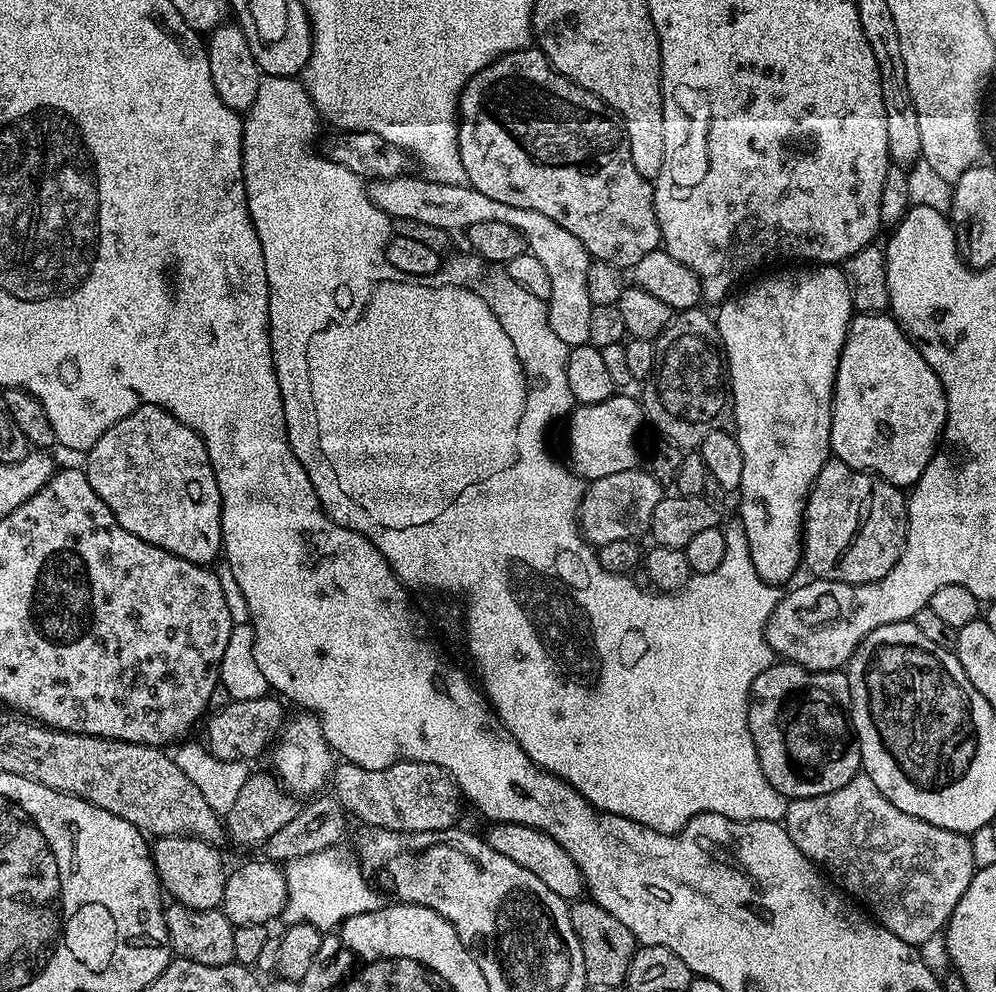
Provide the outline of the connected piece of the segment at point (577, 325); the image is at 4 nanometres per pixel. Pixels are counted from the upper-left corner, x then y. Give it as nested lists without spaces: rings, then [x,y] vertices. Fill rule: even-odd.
[[[405,174],[395,176],[392,180],[374,180],[367,185],[368,196],[376,206],[393,221],[410,220],[423,222],[429,226],[438,226],[450,234],[467,230],[470,226],[478,226],[478,222],[506,222],[506,226],[514,226],[524,235],[528,251],[542,266],[546,266],[546,274],[550,274],[550,298],[547,300],[548,321],[550,330],[562,338],[569,346],[587,344],[590,338],[590,314],[593,304],[590,293],[586,290],[586,270],[590,257],[586,246],[554,222],[554,218],[546,218],[546,214],[538,214],[538,210],[522,210],[522,206],[506,206],[506,202],[494,202],[494,198],[486,198],[476,188],[463,184],[443,184],[425,178],[423,175]]]

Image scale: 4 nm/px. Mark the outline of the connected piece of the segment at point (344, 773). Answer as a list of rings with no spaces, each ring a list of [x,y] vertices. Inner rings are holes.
[[[399,760],[394,766],[386,766],[382,770],[366,770],[357,764],[340,762],[335,765],[330,784],[336,787],[335,799],[339,800],[345,813],[352,815],[353,812],[361,820],[361,825],[369,828],[395,832],[445,832],[457,823],[460,816],[462,793],[450,773],[436,764]]]

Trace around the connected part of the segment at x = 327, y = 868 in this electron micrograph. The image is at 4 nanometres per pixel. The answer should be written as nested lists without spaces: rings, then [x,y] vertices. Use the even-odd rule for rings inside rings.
[[[329,850],[306,854],[306,858],[287,861],[284,877],[288,887],[288,901],[282,916],[288,924],[312,924],[321,930],[335,930],[351,916],[383,908],[386,900],[381,889],[373,886],[355,859],[339,856]]]

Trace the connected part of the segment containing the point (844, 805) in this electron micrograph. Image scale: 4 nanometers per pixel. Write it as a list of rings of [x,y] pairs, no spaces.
[[[857,774],[854,778],[850,778],[850,782],[846,782],[846,786],[842,786],[842,790],[834,790],[830,794],[791,801],[782,823],[790,834],[790,838],[794,838],[794,846],[798,846],[798,850],[802,854],[806,854],[806,858],[810,858],[817,868],[827,873],[853,901],[861,900],[861,902],[856,902],[859,902],[871,913],[876,923],[886,930],[890,930],[890,934],[898,934],[898,938],[902,938],[902,942],[913,946],[921,946],[920,944],[934,939],[935,936],[937,939],[943,933],[954,906],[958,906],[958,898],[962,898],[962,894],[966,894],[966,886],[970,886],[972,875],[976,873],[978,867],[976,856],[972,853],[972,844],[968,841],[971,839],[965,833],[942,830],[942,826],[930,826],[930,822],[922,822],[922,818],[914,818],[910,814],[905,814],[903,810],[898,810],[898,806],[894,806],[894,802],[886,799],[882,794],[882,790],[878,790],[878,786],[874,786],[874,782],[870,782],[870,778],[863,774]]]

